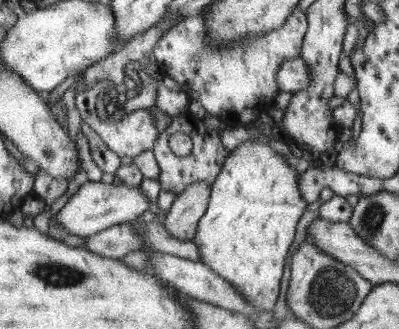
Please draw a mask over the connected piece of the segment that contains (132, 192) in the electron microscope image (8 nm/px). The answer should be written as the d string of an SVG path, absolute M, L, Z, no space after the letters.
M87 181L78 188L76 194L72 194L66 204L62 205L52 217L56 226L60 226L66 235L88 238L101 231L106 231L120 224L126 224L130 220L140 219L144 211L150 209L150 201L140 192L139 186L128 187L123 183L120 186Z

